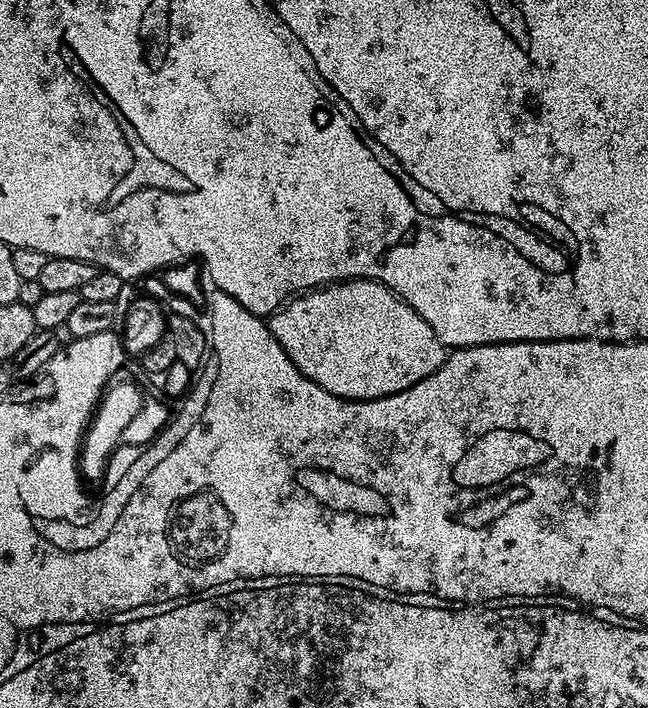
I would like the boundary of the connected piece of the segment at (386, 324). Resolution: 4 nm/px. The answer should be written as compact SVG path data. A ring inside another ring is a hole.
M345 280L309 290L267 317L268 328L290 362L343 400L377 400L398 394L444 365L446 346L418 314L376 280Z

